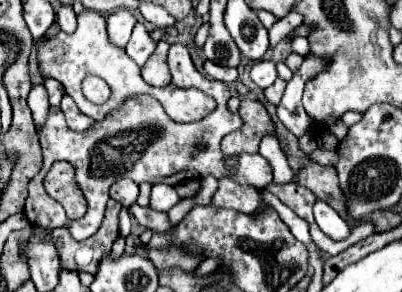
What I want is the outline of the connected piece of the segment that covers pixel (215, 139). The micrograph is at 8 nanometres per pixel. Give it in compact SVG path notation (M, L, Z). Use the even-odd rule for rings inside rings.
M171 44L169 68L171 68L171 76L175 84L195 86L203 90L205 94L211 94L217 102L217 108L199 122L179 124L179 122L173 122L165 114L157 98L149 94L139 94L139 96L127 98L117 110L111 110L101 122L95 122L89 130L73 132L67 128L65 116L59 107L50 107L47 124L39 130L43 166L39 174L31 180L29 196L25 202L25 216L31 224L39 224L41 228L51 228L51 230L67 228L75 240L85 240L93 236L103 222L103 210L109 200L109 186L117 178L131 178L135 184L141 184L141 182L157 184L157 178L159 182L165 182L165 178L179 174L179 172L195 180L201 180L211 174L217 180L227 176L227 178L233 178L237 184L253 186L257 190L263 190L273 182L271 164L261 154L239 154L235 166L225 164L227 158L221 152L221 140L225 134L243 126L241 116L229 112L227 108L229 86L225 82L217 82L201 74L193 66L191 56L183 44ZM57 160L67 160L75 168L75 184L79 186L79 190L83 192L87 200L87 212L79 220L69 220L65 214L65 208L55 198L47 196L43 188L45 172Z

